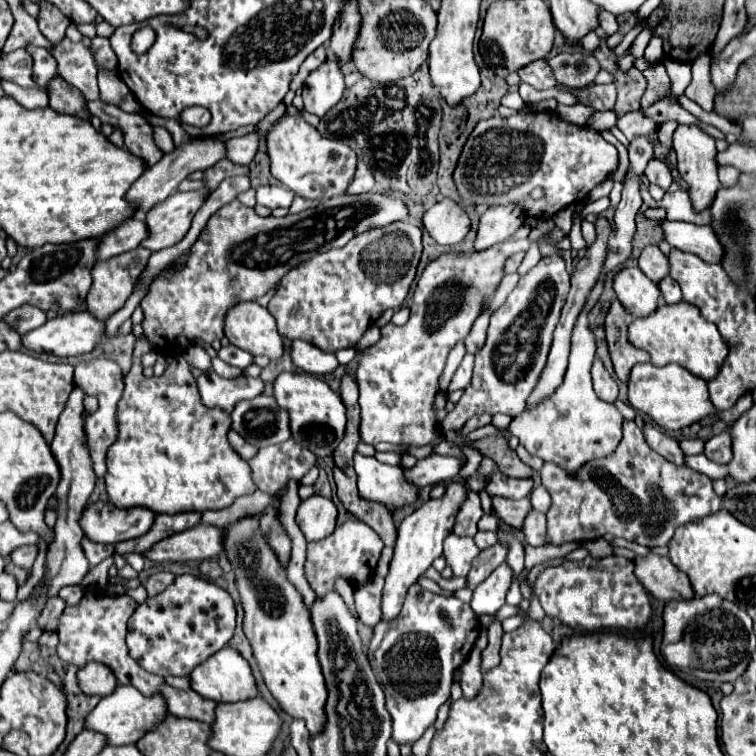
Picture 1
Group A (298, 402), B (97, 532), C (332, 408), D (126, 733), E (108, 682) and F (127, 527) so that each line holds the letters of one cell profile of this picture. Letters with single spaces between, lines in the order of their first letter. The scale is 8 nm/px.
A C
B F
D
E

